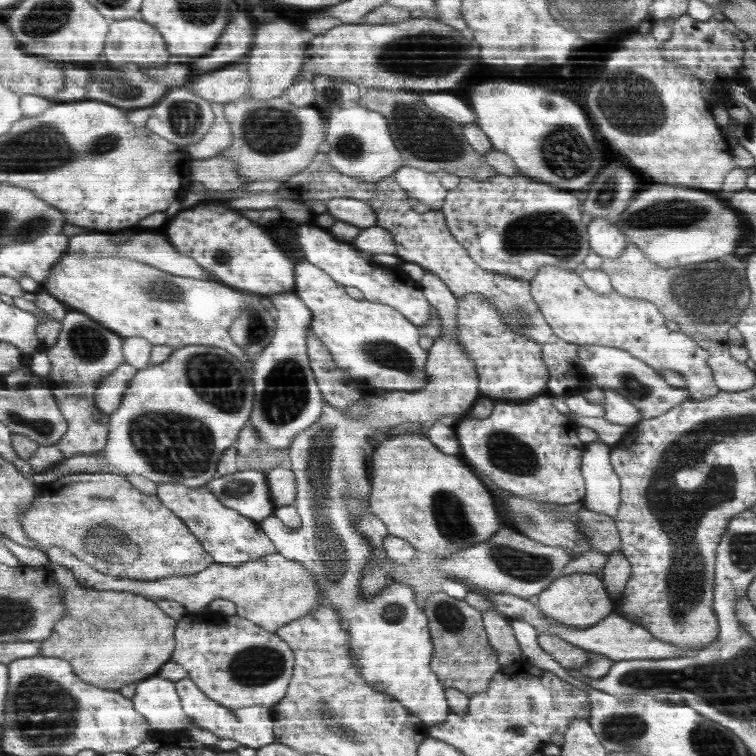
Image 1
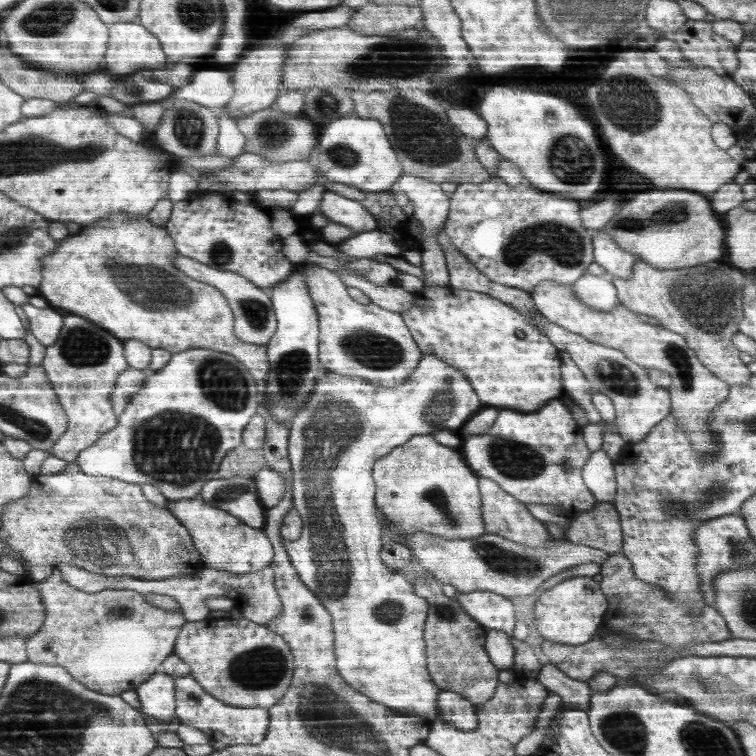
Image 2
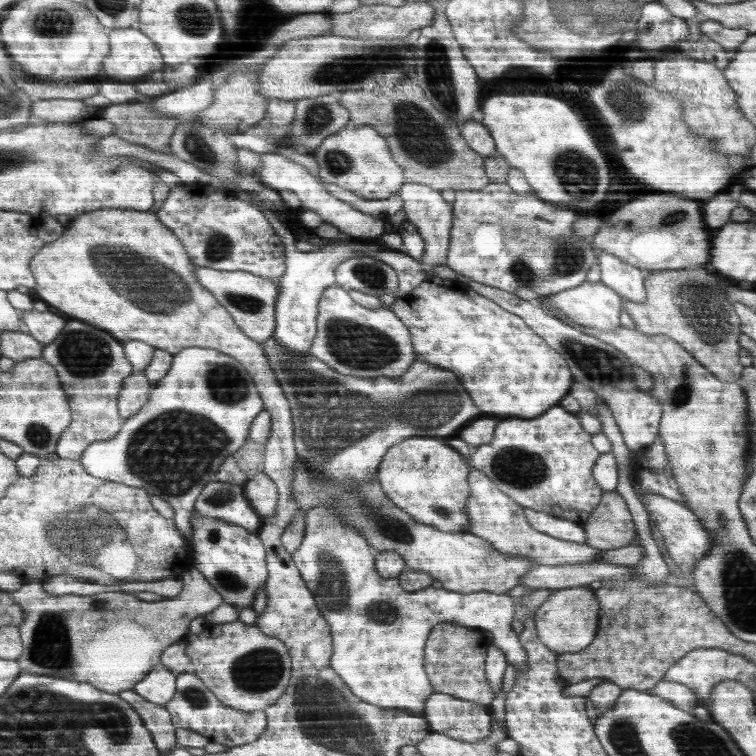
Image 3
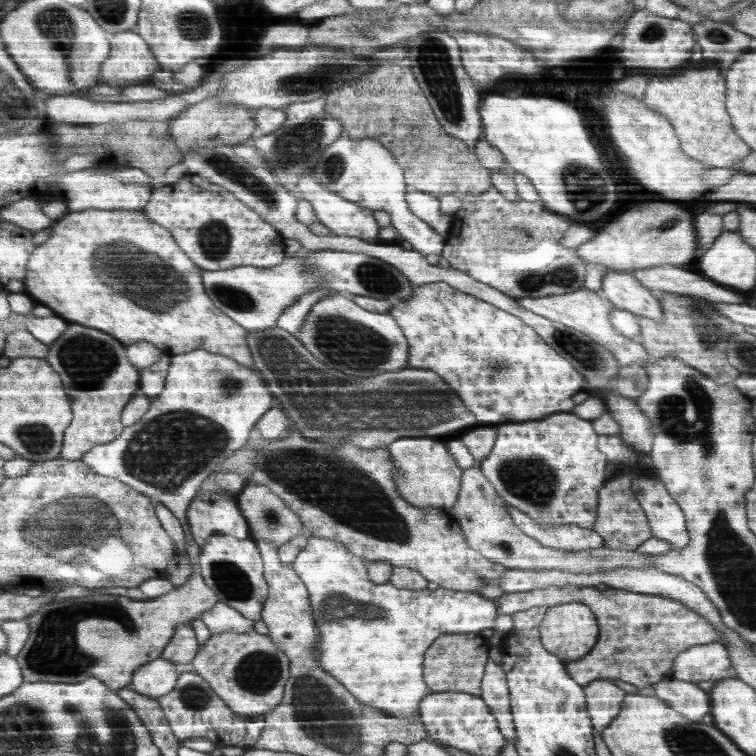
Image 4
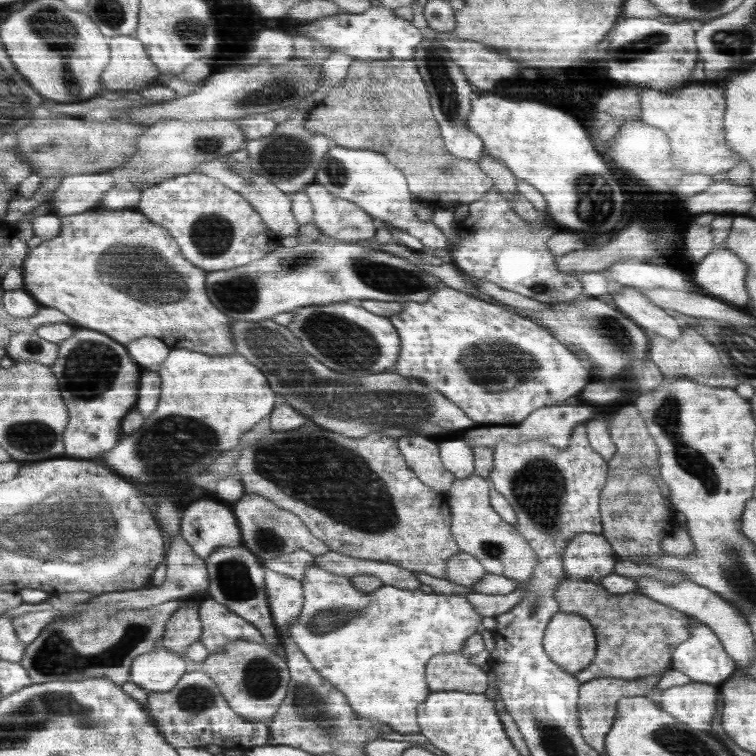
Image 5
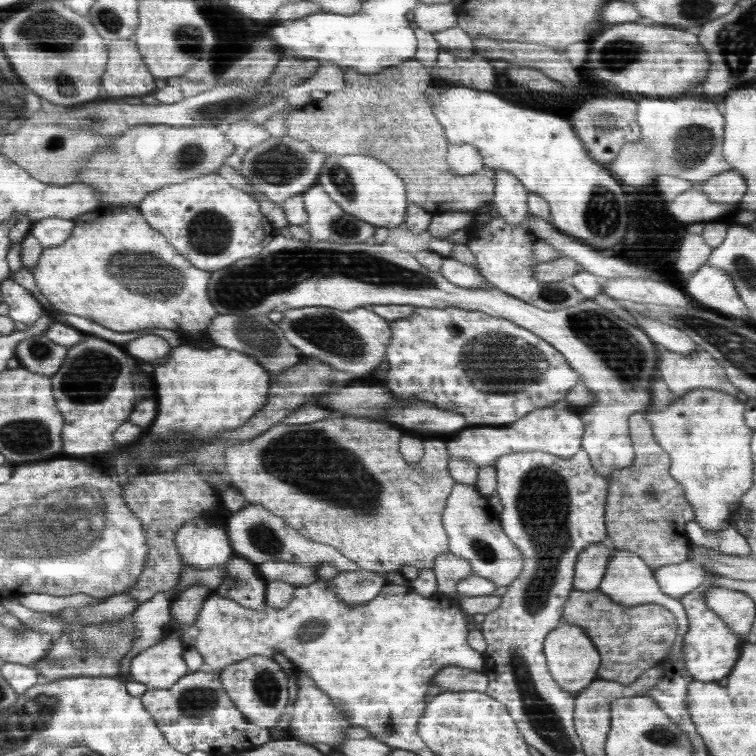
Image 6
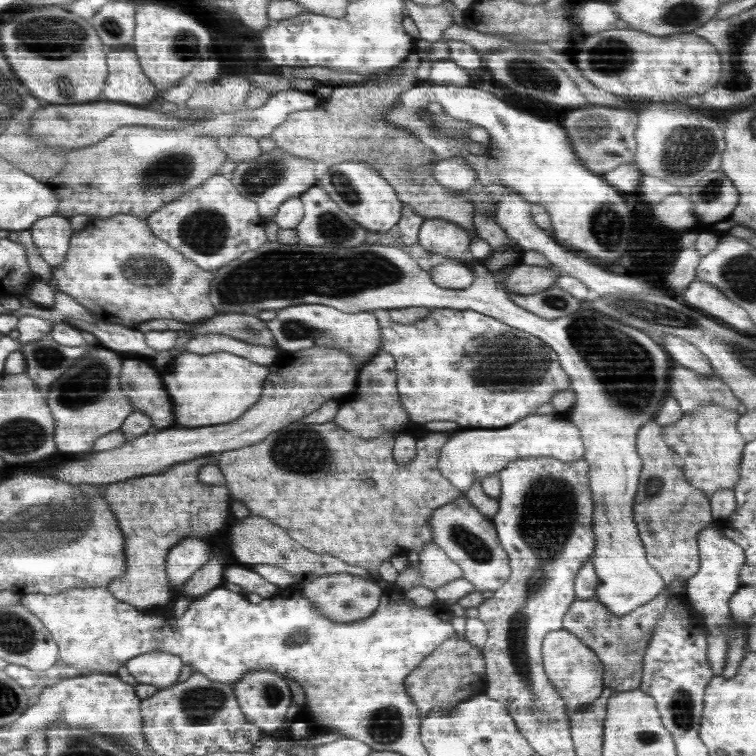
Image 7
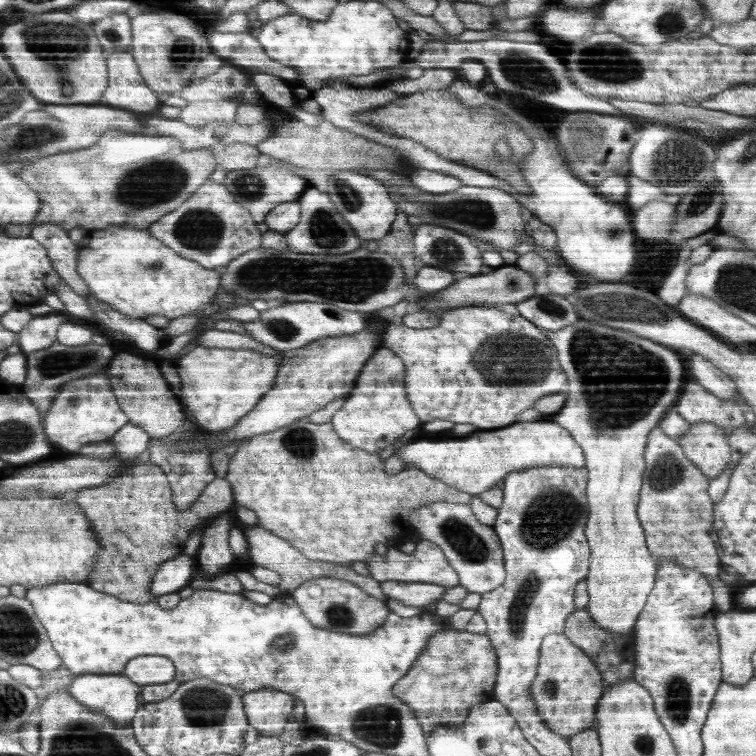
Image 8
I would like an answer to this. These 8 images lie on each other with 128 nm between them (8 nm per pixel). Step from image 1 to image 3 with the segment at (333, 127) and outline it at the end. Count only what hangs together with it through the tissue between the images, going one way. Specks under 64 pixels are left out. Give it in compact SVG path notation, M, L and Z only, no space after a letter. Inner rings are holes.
M344 125L334 134L329 134L314 152L318 163L316 174L326 184L335 184L344 190L352 191L365 200L386 200L398 193L405 185L403 168L396 164L391 155L387 140L372 125Z

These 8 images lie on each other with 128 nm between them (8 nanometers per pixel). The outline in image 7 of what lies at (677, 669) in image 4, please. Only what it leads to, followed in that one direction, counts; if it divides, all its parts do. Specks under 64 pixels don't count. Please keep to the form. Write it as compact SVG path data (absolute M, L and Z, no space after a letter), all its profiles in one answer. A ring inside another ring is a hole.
M716 522L714 526L706 526L704 530L700 530L696 542L701 568L687 580L684 591L693 610L703 616L701 624L705 630L704 636L708 639L707 662L712 667L714 676L721 676L727 664L729 650L729 638L723 628L731 626L733 622L728 602L740 585L739 574L745 562L745 550L718 530Z

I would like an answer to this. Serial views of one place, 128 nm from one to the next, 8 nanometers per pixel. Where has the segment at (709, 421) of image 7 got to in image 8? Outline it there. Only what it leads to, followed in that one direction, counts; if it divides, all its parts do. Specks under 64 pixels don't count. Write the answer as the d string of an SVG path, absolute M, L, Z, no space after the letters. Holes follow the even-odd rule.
M698 421L685 428L685 434L679 436L686 458L694 462L702 474L708 478L718 478L726 466L731 464L731 446L729 434L716 423Z

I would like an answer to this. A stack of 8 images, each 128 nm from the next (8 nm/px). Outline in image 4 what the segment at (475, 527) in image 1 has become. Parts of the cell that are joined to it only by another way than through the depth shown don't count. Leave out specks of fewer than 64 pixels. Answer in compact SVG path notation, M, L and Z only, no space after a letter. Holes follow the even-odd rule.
M406 437L388 445L396 466L393 482L397 493L412 506L418 508L437 508L451 512L461 492L461 478L464 472L458 468L454 457L448 452L445 441L433 437Z

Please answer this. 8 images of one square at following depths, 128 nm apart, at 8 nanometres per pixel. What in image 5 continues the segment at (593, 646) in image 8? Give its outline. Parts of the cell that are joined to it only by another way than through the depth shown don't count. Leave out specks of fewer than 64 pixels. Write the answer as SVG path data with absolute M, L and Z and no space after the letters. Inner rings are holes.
M566 578L553 592L554 598L560 603L560 610L586 617L595 628L597 635L597 652L592 664L586 670L576 674L579 684L602 678L620 678L628 681L644 679L666 672L676 652L691 637L691 616L666 606L665 603L648 598L642 593L614 594L604 589L601 583L583 581L578 578Z

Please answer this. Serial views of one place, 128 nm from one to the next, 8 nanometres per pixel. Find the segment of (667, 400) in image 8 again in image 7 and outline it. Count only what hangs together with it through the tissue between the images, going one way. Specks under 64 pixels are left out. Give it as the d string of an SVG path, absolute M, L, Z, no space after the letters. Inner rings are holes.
M270 241L258 249L242 254L237 261L233 261L222 269L214 270L214 286L209 290L209 297L212 299L216 312L249 315L257 315L264 310L276 312L301 304L321 304L347 313L411 306L476 310L492 318L501 319L509 326L549 343L554 350L558 350L557 357L562 358L560 363L566 366L564 368L566 374L574 378L574 384L570 386L570 389L575 392L576 404L572 406L570 410L572 416L568 416L568 419L578 426L582 434L585 447L584 458L589 462L589 482L594 482L594 532L595 542L598 543L598 554L594 554L593 557L598 577L594 598L603 602L607 609L617 617L623 617L648 601L653 601L657 596L664 595L666 591L666 582L647 561L644 545L638 536L637 523L633 518L633 506L642 472L641 458L635 451L636 433L645 422L652 421L658 414L658 408L668 390L668 370L671 369L670 362L673 361L671 358L667 359L665 351L658 345L659 341L650 334L624 326L590 308L578 309L578 312L574 314L554 320L542 318L518 306L506 290L495 281L495 275L482 262L470 264L467 268L475 277L473 283L468 288L454 290L438 286L431 274L418 266L416 252L409 249L364 242L354 248L338 250L338 248L324 248L324 246Z

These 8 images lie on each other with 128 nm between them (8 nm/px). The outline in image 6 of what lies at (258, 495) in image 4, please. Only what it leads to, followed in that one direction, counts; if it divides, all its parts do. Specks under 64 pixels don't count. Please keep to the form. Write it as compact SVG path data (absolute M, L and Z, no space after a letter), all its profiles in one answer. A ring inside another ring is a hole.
M249 503L238 512L229 513L226 522L234 554L243 556L256 565L273 560L295 562L313 568L315 572L322 563L334 565L339 572L360 569L355 562L340 554L333 546L310 540L265 506Z

